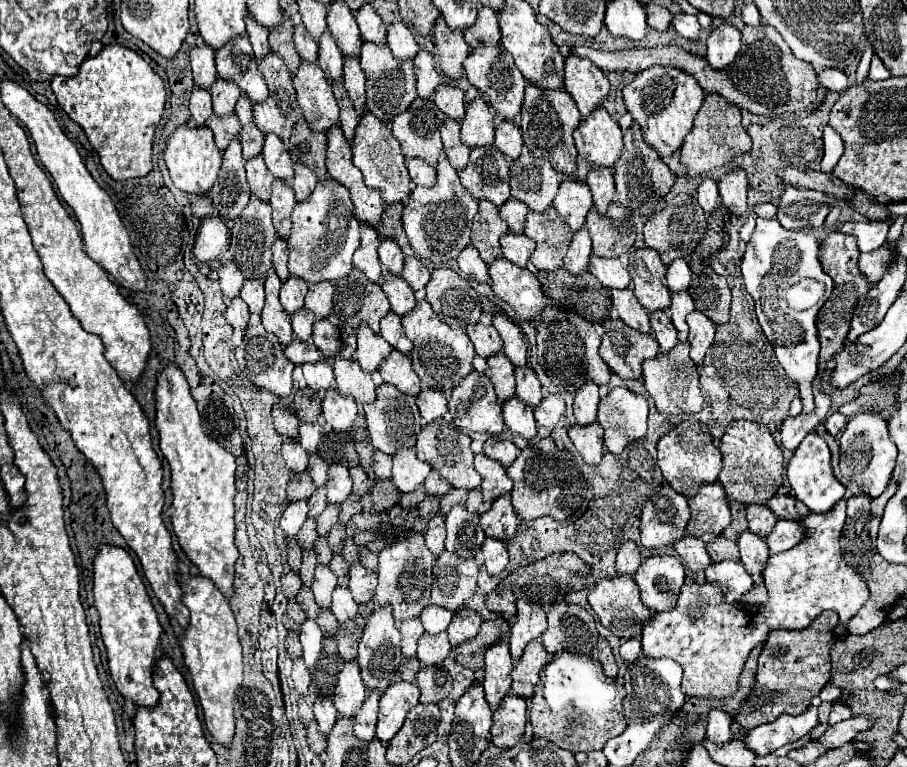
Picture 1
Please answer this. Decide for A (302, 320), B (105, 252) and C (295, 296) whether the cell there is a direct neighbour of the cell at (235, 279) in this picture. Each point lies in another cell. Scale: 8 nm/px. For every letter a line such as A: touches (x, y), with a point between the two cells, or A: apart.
A: apart
B: apart
C: apart

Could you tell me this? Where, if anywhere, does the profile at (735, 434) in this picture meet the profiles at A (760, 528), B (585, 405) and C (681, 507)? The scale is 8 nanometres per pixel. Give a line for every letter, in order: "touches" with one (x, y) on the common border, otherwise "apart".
A: touches (755, 503)
B: apart
C: apart

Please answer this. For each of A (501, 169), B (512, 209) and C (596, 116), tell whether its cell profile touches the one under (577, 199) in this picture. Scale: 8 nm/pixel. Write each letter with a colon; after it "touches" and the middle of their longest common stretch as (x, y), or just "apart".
A: apart
B: apart
C: apart

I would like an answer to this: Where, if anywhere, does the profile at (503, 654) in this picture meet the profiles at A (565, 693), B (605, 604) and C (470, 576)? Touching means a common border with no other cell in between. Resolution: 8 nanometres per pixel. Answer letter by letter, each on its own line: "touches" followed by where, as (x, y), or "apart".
A: apart
B: apart
C: apart

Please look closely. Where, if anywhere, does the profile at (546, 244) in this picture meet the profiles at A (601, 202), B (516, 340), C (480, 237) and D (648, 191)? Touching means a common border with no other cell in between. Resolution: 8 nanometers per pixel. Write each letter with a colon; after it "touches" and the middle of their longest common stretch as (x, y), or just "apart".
A: apart
B: apart
C: apart
D: apart

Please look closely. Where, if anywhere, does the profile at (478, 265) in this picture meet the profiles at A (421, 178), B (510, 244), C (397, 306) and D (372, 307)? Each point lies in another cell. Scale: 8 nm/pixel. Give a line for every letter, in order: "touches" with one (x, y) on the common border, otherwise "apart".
A: apart
B: apart
C: apart
D: apart

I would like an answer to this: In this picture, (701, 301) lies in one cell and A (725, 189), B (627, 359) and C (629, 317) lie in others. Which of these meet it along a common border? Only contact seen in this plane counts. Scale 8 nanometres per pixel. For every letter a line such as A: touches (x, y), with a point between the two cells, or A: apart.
A: apart
B: apart
C: apart

